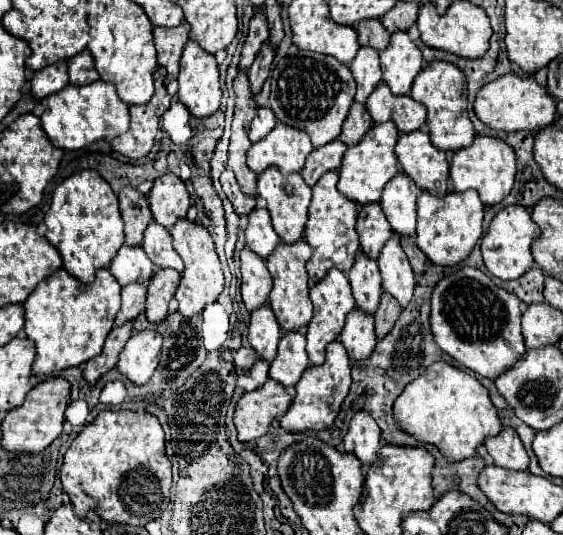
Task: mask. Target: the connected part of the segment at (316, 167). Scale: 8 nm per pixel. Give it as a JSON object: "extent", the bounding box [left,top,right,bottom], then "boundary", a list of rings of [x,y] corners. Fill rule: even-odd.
{"extent":[302,138,348,186],"boundary":[[[338,138],[338,140],[332,140],[332,144],[324,144],[322,148],[312,150],[310,156],[306,158],[306,166],[302,170],[302,176],[304,176],[306,184],[314,186],[324,172],[338,170],[342,154],[346,152],[346,148],[348,146],[342,144],[342,140]]]}

